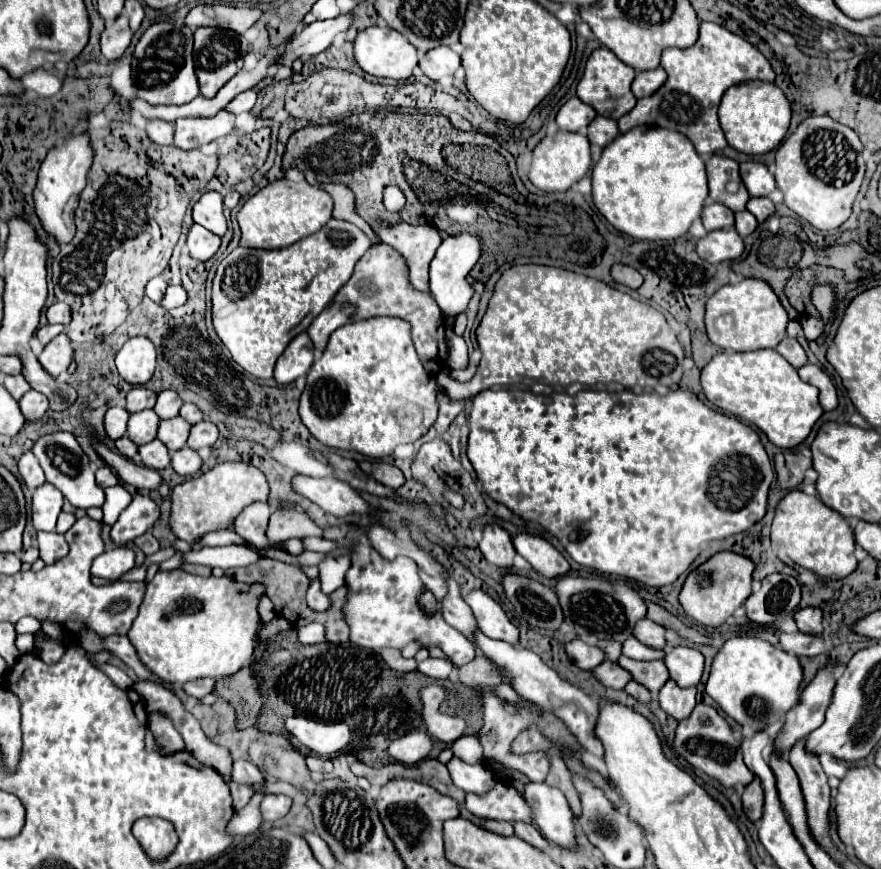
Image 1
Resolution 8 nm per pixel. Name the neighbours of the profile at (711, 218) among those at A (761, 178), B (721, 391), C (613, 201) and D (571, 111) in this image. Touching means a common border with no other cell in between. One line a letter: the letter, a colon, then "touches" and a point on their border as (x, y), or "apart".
A: apart
B: apart
C: touches (703, 206)
D: apart

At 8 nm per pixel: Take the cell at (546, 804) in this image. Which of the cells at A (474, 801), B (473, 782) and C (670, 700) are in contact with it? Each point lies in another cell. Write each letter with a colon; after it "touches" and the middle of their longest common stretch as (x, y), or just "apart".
A: touches (529, 807)
B: apart
C: apart

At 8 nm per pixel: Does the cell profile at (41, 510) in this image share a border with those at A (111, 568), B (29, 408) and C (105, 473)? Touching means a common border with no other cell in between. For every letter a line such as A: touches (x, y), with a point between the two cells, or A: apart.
A: apart
B: apart
C: apart

